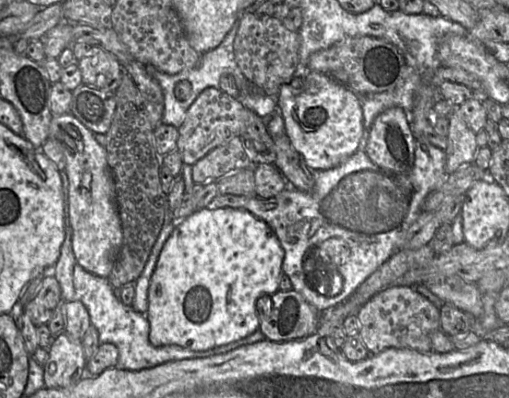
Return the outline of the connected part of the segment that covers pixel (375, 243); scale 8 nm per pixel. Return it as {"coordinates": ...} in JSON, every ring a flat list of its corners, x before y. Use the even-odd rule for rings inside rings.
{"coordinates":[[417,138,421,142,416,143,415,147,415,160,412,170,407,174,393,173,385,170,367,156,365,151,358,150,352,156,350,156,341,165,328,169,328,170,311,170,312,175,315,179,314,189,310,192,300,191,295,187,287,187,275,197,269,199,262,199,257,196,238,196,232,194,219,195,219,198,213,200,208,205,209,209,217,208,238,208,245,209,254,214,259,219,265,221,277,235,284,251,285,257,282,264,282,270,291,280,293,290,300,293,305,300,311,304,315,309,320,312,325,311,350,297,356,289,381,265,383,265,396,251,401,250,403,240,405,239,406,233,409,227,417,220,422,213,422,205,426,197,433,191,438,190,448,179,449,174,445,170,446,154,445,151,434,146,425,138]]}

